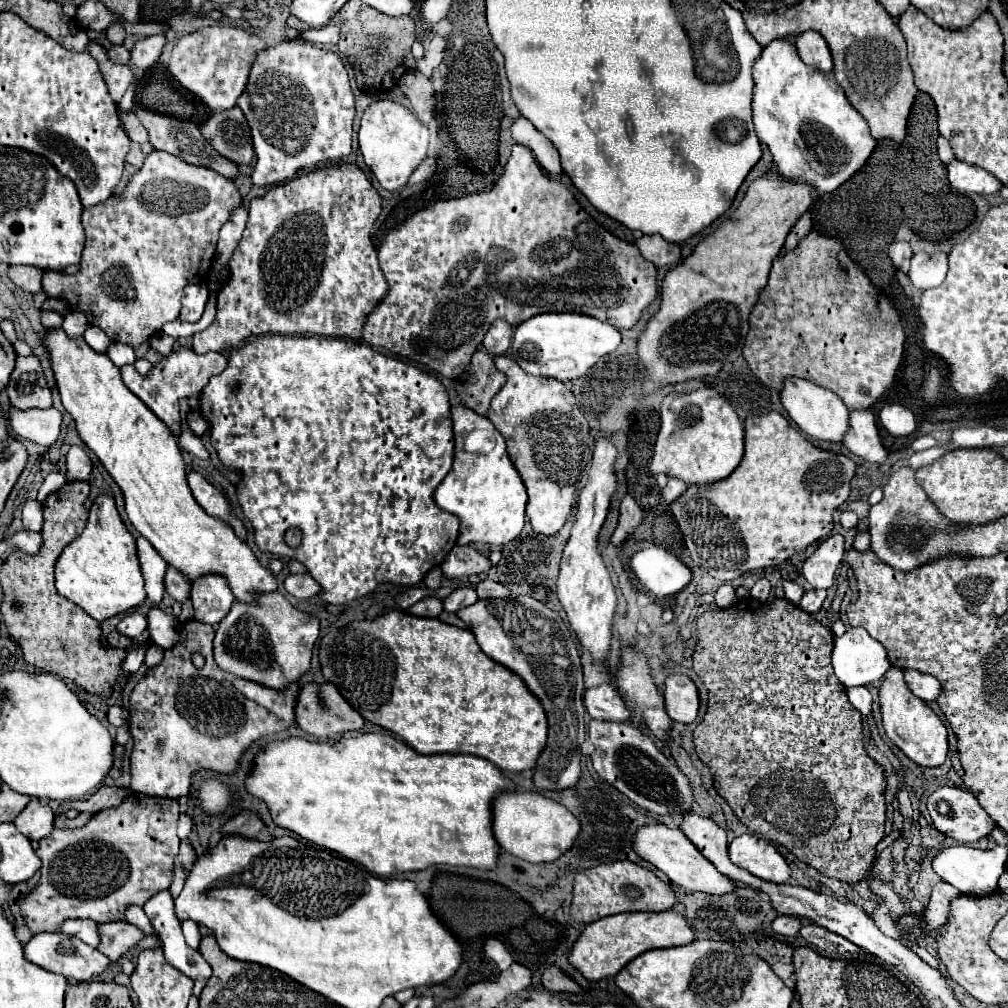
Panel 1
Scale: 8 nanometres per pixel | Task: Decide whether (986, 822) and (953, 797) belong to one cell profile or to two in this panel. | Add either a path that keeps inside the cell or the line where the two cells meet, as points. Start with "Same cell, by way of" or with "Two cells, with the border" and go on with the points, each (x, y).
Same cell, by way of (978, 810), (962, 804)

